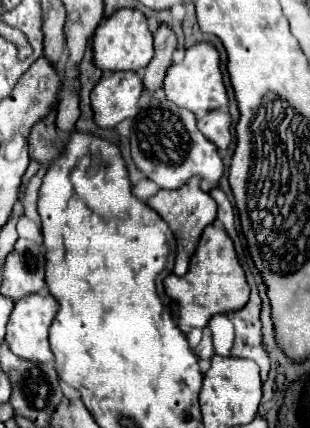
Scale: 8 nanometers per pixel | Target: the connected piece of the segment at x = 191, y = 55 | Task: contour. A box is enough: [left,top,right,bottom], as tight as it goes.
[164,42,228,114]

